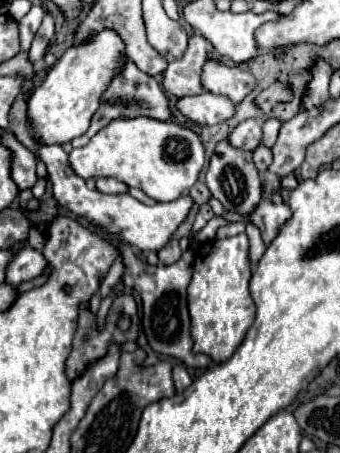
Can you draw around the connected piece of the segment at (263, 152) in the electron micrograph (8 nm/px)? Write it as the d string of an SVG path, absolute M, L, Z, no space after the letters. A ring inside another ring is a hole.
M260 144L260 146L254 150L254 164L256 164L256 168L258 168L260 172L268 170L268 166L272 164L272 150Z

